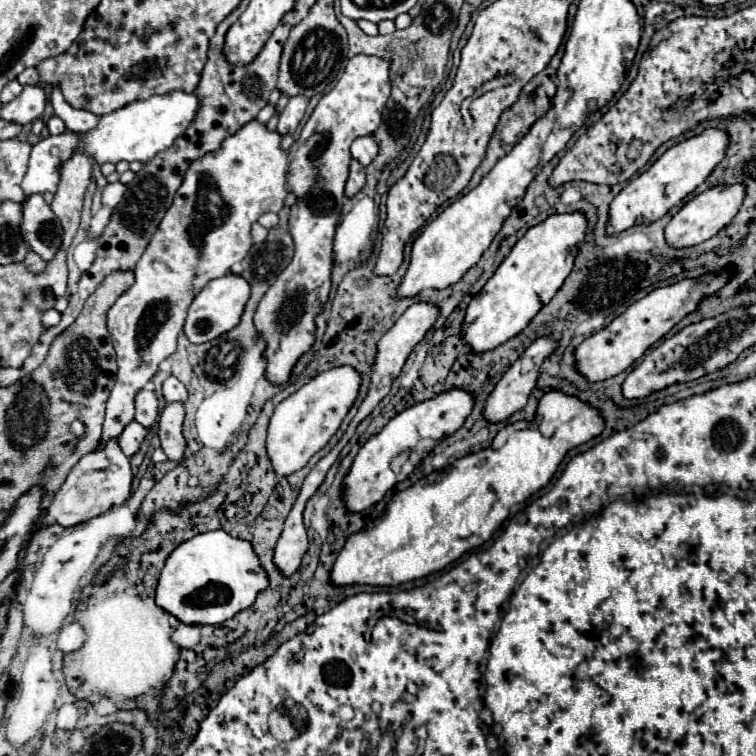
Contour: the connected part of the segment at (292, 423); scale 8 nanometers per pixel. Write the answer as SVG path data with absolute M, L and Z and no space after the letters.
M342 365L312 377L296 393L292 393L288 399L276 405L274 415L270 417L266 439L268 459L276 475L288 477L300 471L308 463L308 459L330 441L330 437L338 431L342 419L350 411L352 403L356 401L358 389L360 389L358 371L354 371L354 367Z

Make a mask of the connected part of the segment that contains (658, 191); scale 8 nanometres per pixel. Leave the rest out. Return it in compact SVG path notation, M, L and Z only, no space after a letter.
M708 129L698 137L692 137L684 143L678 143L670 147L648 171L638 175L630 181L610 203L610 217L606 223L608 235L618 235L634 225L642 223L654 223L656 219L664 217L672 207L682 203L700 183L706 181L706 177L712 173L712 169L724 159L724 151L728 147L728 135L724 131Z

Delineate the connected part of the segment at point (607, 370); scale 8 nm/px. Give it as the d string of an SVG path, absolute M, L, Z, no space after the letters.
M724 271L722 275L706 275L702 279L684 279L680 283L654 289L644 299L632 303L622 315L618 315L608 327L602 331L586 337L576 349L574 349L574 367L580 375L584 375L590 383L606 381L622 371L626 371L636 359L644 355L646 349L650 349L656 341L660 341L680 319L684 319L688 313L692 313L698 303L704 297L710 297L716 293L726 281L730 273Z

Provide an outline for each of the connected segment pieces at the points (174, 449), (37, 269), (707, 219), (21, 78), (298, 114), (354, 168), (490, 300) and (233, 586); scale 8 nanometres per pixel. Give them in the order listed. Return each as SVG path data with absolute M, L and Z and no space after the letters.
M168 403L158 417L158 437L162 443L162 451L172 461L182 461L186 439L182 435L182 421L184 421L184 405L182 403Z
M28 251L24 263L26 263L26 267L28 267L32 273L42 273L44 267L46 267L46 261L40 259L40 255L36 255L34 251Z
M732 185L732 187L712 187L700 195L696 195L692 201L688 201L668 223L664 237L666 243L674 249L684 249L684 247L694 247L700 245L704 241L708 241L710 237L714 237L720 229L724 229L730 219L738 213L742 201L744 201L744 185Z
M28 67L28 69L24 69L16 79L18 79L20 85L38 85L40 75L38 75L38 71L36 71L34 67Z
M296 95L296 97L290 97L286 109L282 111L282 115L278 117L278 125L276 125L276 131L280 135L286 135L286 133L292 133L300 119L304 117L304 111L306 111L306 105L308 105L308 99L302 97L302 95Z
M352 161L350 163L350 177L346 181L346 197L354 197L366 183L366 169L358 163Z
M582 213L550 215L546 221L526 231L482 291L474 295L466 307L460 337L472 353L496 349L504 341L516 337L534 319L534 315L556 295L564 279L570 275L584 235L586 217Z
M218 529L218 531L206 531L200 533L184 543L180 543L170 557L166 559L160 577L158 577L158 585L156 585L156 605L162 607L164 611L168 611L170 615L174 615L176 619L180 619L186 625L218 625L224 623L226 619L234 617L238 611L248 609L254 601L256 595L266 589L268 579L266 573L252 549L252 545L248 541L236 539L232 535L228 535L226 531Z

